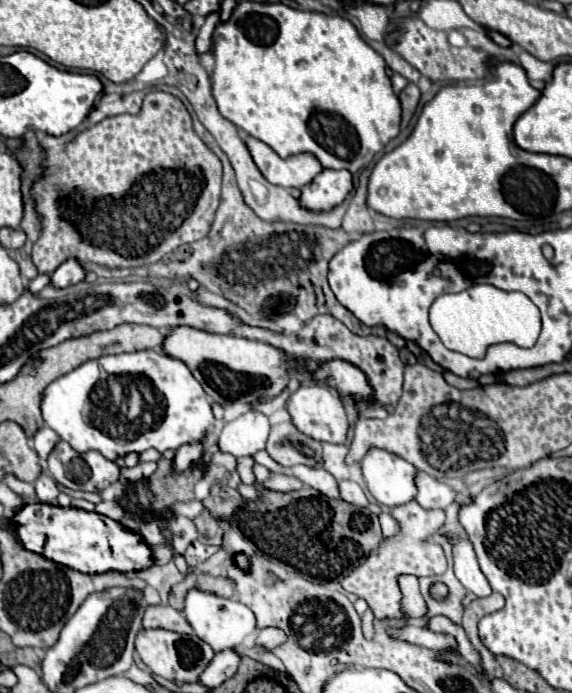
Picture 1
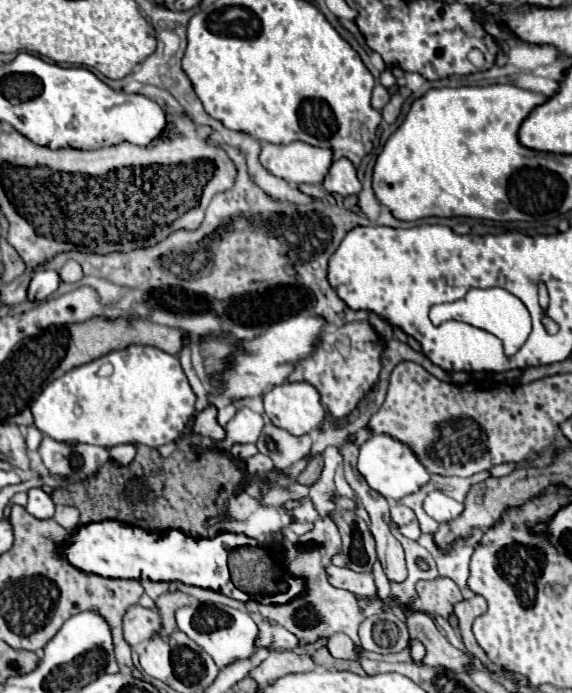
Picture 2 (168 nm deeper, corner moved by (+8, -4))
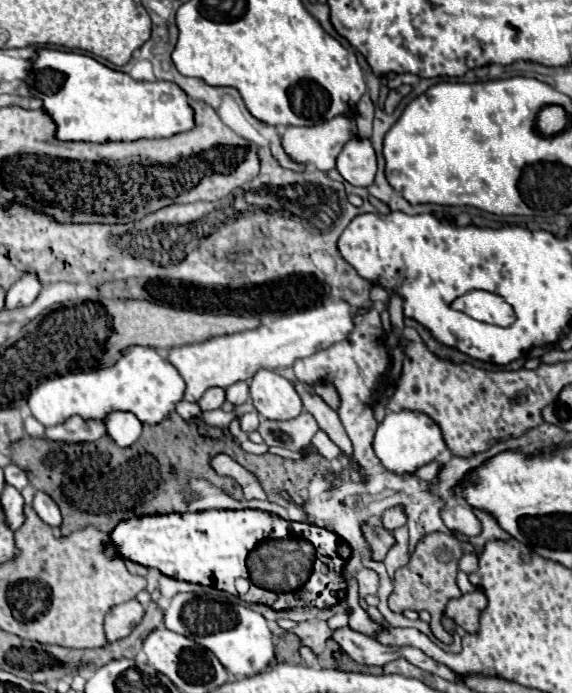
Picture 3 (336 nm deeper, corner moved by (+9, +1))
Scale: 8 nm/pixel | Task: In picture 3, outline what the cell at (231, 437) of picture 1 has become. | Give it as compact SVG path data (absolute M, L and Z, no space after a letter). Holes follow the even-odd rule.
M252 410L252 412L248 412L248 414L242 414L240 424L242 424L242 430L244 430L244 432L256 430L256 428L258 428L258 412Z

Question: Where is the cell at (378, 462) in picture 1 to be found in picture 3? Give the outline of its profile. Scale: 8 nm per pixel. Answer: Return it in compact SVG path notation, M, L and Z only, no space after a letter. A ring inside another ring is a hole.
M416 410L388 412L374 436L374 452L380 458L382 466L388 472L394 472L400 476L412 474L418 466L436 460L444 450L446 450L446 442L440 426L428 414L416 412Z

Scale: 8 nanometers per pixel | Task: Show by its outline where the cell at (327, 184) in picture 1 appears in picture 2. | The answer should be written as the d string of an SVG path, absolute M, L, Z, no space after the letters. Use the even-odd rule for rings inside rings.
M335 161L329 169L329 173L323 179L323 189L327 193L337 193L337 195L353 195L361 191L361 183L357 179L357 171L351 161Z

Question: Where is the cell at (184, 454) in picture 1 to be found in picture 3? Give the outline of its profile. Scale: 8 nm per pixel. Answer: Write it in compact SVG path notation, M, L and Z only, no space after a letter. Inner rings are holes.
M212 386L212 388L208 388L208 390L204 392L204 396L200 398L198 404L200 404L202 412L208 412L208 410L220 408L220 406L224 404L224 400L226 400L226 390L220 388L220 386Z

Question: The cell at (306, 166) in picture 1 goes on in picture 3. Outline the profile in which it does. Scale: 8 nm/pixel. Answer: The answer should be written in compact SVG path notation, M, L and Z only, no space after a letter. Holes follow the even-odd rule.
M334 116L332 120L324 120L314 126L288 126L282 134L282 144L288 156L302 164L314 164L318 170L332 170L336 166L336 158L344 144L358 134L356 120L352 116Z

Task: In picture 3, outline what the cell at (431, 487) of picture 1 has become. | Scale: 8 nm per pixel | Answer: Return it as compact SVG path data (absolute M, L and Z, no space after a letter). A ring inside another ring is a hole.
M458 504L452 510L442 510L442 520L450 530L454 530L454 534L460 536L478 536L482 532L480 520L464 504Z

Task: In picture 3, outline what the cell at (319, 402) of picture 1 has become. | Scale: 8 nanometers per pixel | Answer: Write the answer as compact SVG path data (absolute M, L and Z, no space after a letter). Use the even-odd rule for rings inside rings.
M260 368L250 380L250 398L268 420L290 420L302 412L302 400L292 382L274 370Z

